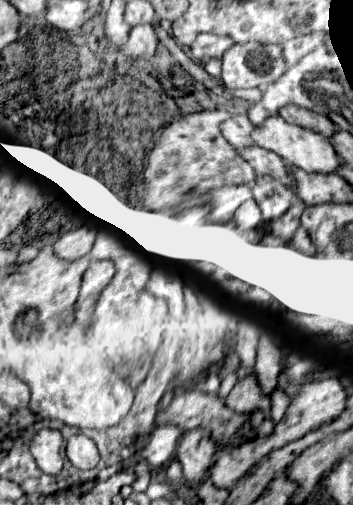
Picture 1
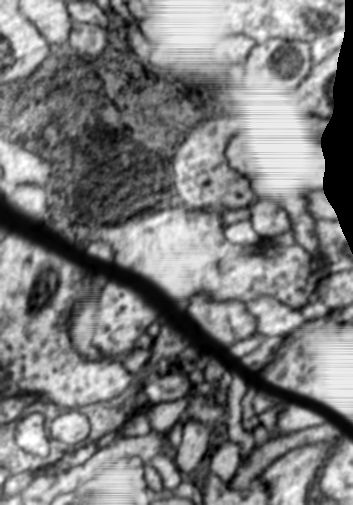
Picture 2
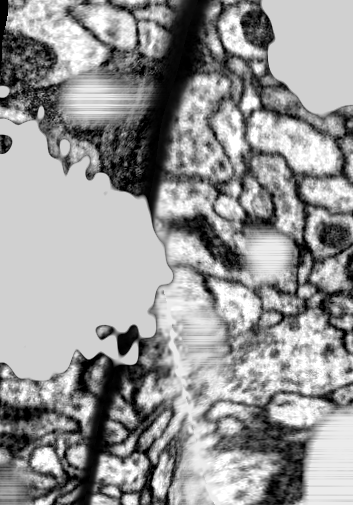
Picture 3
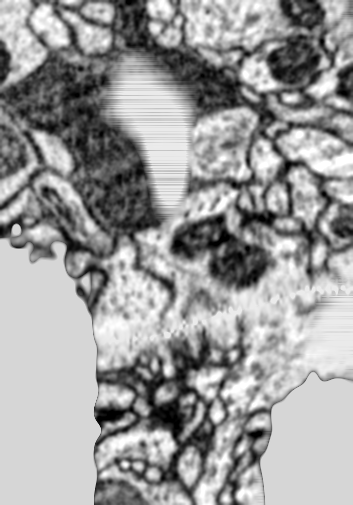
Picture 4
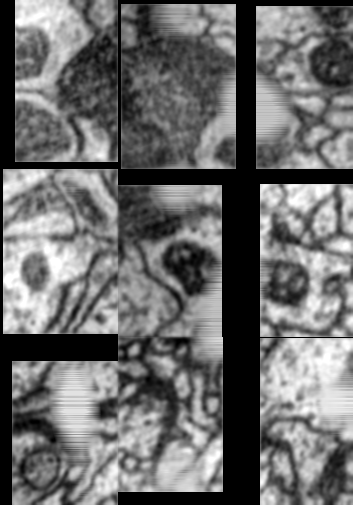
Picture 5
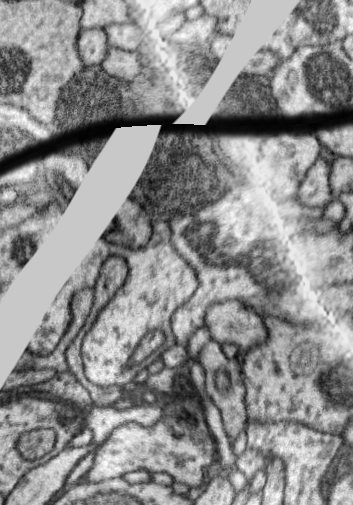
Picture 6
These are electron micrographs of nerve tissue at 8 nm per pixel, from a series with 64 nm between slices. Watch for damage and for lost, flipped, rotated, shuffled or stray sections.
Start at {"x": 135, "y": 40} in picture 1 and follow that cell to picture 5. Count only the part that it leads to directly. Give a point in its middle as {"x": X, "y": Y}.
{"x": 194, "y": 27}

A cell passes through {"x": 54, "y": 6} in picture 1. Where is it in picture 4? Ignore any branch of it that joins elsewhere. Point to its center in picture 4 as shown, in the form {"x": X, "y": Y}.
{"x": 95, "y": 40}

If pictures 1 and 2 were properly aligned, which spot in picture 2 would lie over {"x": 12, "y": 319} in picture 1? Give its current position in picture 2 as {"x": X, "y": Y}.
{"x": 31, "y": 292}

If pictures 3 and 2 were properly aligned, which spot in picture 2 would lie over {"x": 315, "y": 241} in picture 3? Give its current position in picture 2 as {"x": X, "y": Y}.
{"x": 336, "y": 253}

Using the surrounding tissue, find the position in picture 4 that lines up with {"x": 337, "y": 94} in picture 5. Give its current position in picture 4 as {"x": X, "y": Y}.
{"x": 301, "y": 94}

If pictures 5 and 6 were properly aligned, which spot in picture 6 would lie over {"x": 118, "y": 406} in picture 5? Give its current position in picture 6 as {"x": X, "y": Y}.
{"x": 151, "y": 428}

